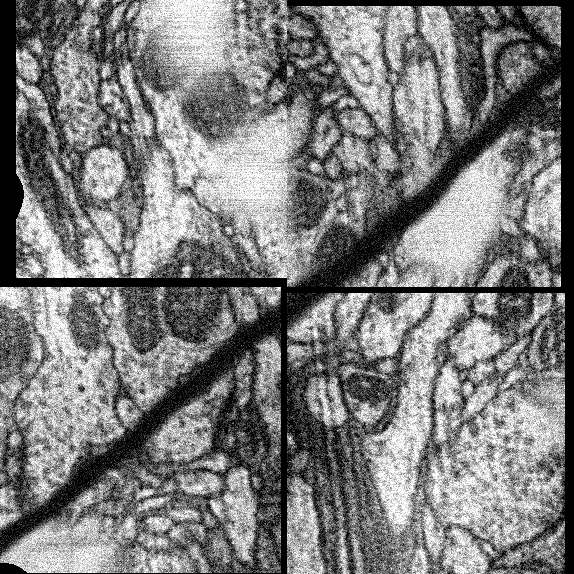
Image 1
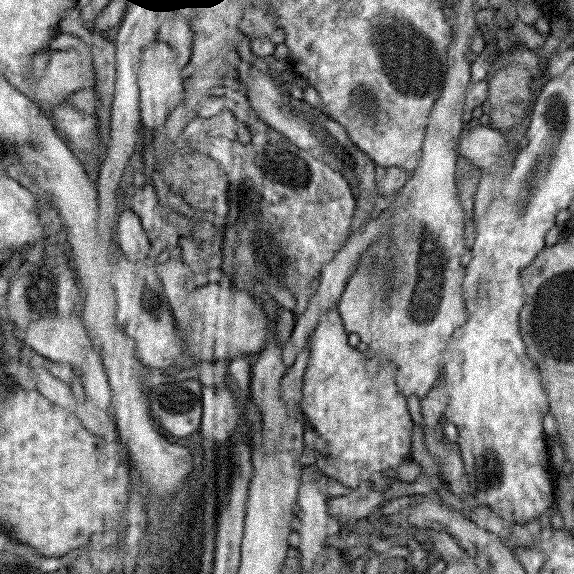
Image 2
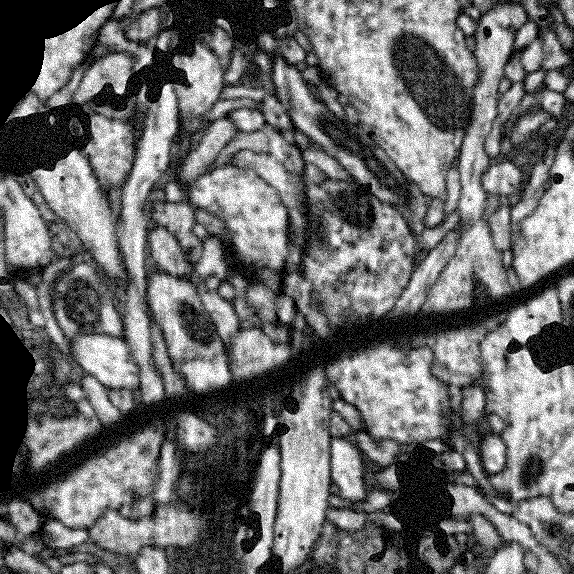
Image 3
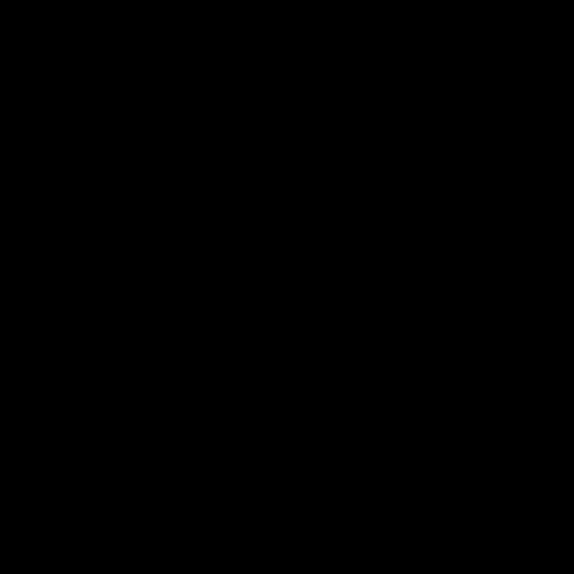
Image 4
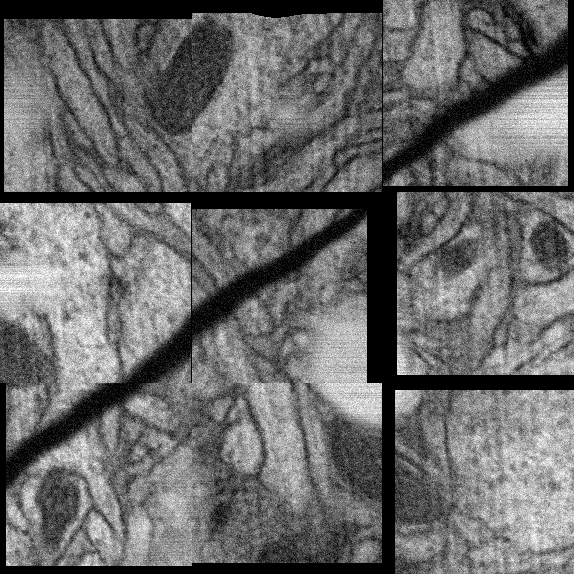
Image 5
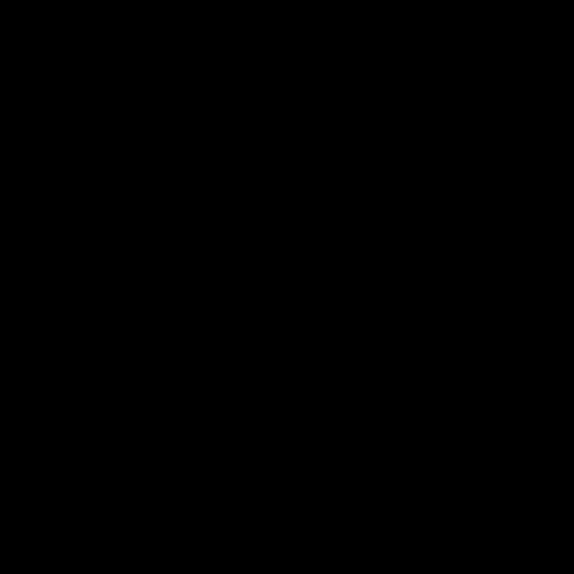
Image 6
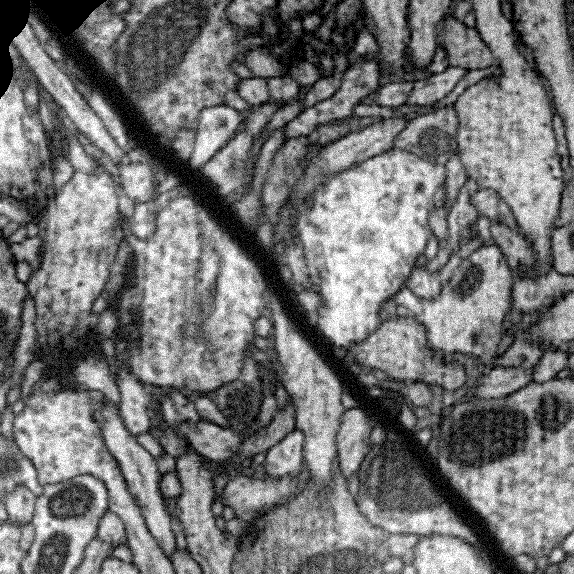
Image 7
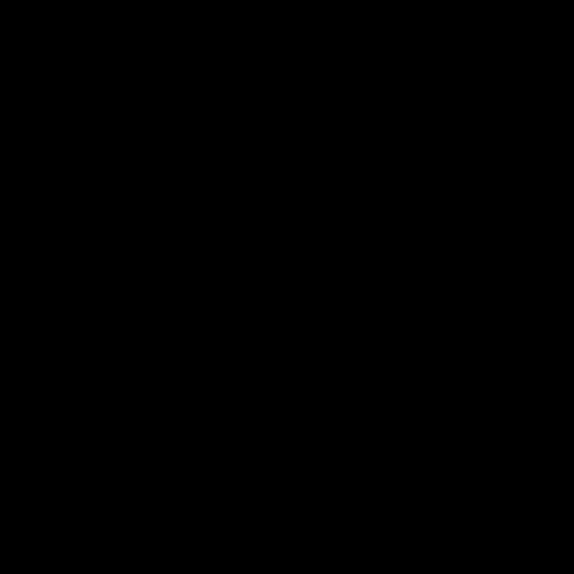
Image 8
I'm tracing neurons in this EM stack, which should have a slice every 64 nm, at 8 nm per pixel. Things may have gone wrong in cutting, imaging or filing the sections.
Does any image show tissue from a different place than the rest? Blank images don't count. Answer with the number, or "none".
none

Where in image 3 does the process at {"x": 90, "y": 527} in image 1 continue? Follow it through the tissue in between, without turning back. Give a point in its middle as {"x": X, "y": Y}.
{"x": 483, "y": 529}

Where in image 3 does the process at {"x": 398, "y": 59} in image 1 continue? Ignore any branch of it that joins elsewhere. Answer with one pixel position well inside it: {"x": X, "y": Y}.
{"x": 220, "y": 43}

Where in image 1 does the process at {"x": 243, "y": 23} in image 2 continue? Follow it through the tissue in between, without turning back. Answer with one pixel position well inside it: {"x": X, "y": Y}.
{"x": 297, "y": 26}

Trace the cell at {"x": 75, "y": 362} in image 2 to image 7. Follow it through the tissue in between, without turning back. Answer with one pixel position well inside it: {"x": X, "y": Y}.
{"x": 561, "y": 325}

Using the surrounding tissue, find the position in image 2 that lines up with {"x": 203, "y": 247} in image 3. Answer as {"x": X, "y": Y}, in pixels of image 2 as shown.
{"x": 161, "y": 223}

